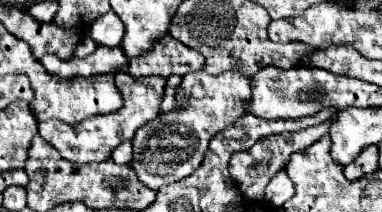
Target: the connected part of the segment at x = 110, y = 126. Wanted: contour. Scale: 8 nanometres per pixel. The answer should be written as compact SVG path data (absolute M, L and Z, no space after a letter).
M118 71L114 75L116 87L120 89L124 97L124 105L120 111L106 115L102 119L86 119L78 125L66 125L64 121L42 121L38 125L38 133L60 151L60 155L68 161L76 163L92 163L92 161L106 161L110 159L110 153L114 147L118 147L122 141L130 141L134 133L146 125L150 119L158 115L158 105L162 97L162 89L166 85L166 79L162 77L142 77L142 81L134 79L132 75Z

